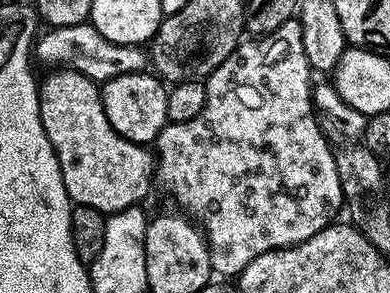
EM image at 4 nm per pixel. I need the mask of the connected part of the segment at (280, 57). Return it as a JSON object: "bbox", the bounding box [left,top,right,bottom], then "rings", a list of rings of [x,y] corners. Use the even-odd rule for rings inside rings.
{"bbox":[153,17,344,277],"rings":[[[292,17],[270,35],[249,42],[253,43],[241,42],[232,55],[206,78],[205,109],[193,121],[168,123],[161,134],[155,138],[153,144],[154,150],[157,152],[158,178],[167,182],[168,189],[173,191],[185,206],[199,214],[198,222],[205,232],[207,245],[211,248],[211,270],[216,276],[237,277],[254,259],[261,257],[261,253],[278,251],[280,247],[296,247],[298,243],[303,243],[309,237],[321,233],[321,229],[332,226],[334,219],[331,218],[338,211],[344,210],[341,181],[337,177],[337,165],[335,164],[336,152],[331,151],[326,137],[323,136],[324,128],[321,126],[320,120],[313,114],[313,82],[311,83],[313,72],[305,57],[302,25],[299,24],[298,18]]]}

